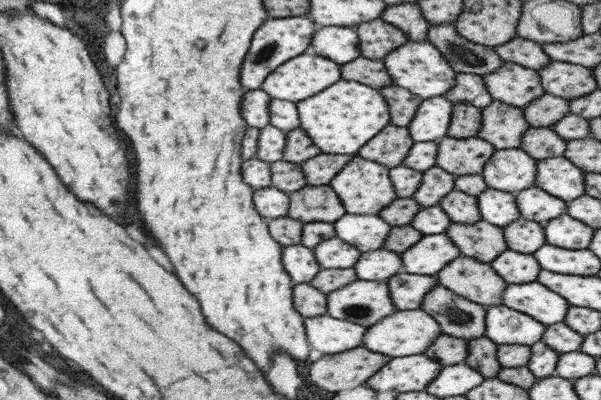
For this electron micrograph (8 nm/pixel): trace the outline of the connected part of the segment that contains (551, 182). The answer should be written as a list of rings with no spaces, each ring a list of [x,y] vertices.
[[[563,156],[536,160],[535,186],[565,202],[585,194],[583,170]]]

